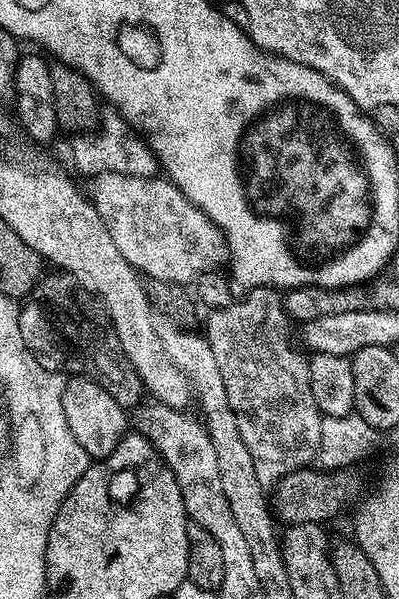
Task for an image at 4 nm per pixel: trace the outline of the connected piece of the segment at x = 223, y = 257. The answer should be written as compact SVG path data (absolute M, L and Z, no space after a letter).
M103 171L91 176L87 180L86 194L89 201L98 209L98 217L110 229L110 237L114 237L114 245L118 245L122 257L130 261L132 268L141 276L157 283L170 283L173 285L191 284L200 275L205 275L211 271L219 272L220 266L229 262L228 246L224 240L224 235L198 209L187 199L179 189L164 177L134 177L133 175L122 175L113 171Z

